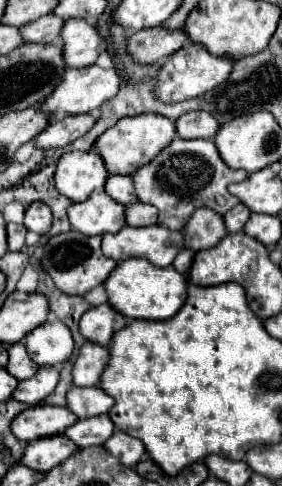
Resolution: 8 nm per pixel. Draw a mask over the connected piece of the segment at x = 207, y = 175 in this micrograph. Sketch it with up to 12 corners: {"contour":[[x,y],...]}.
{"contour":[[173,138],[133,174],[141,202],[181,230],[197,208],[229,212],[247,178],[211,140]]}

